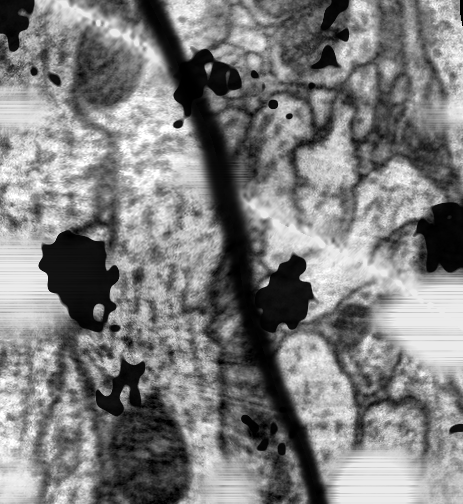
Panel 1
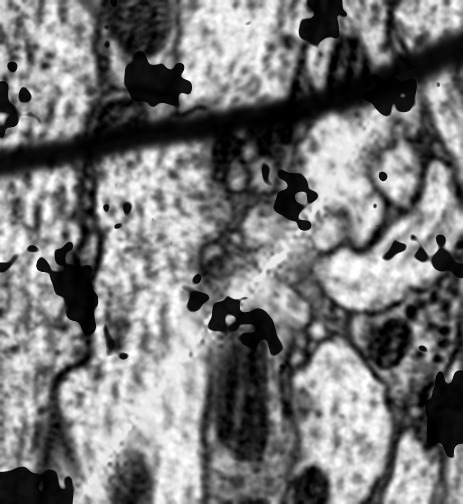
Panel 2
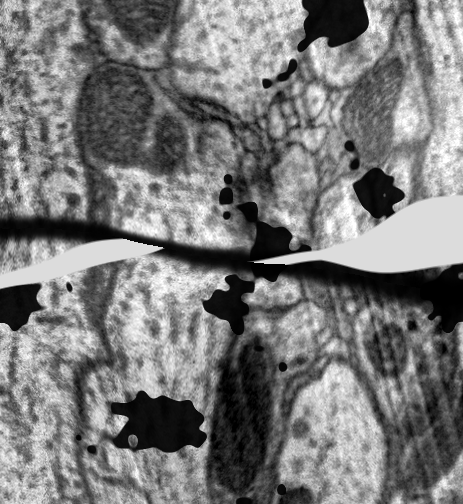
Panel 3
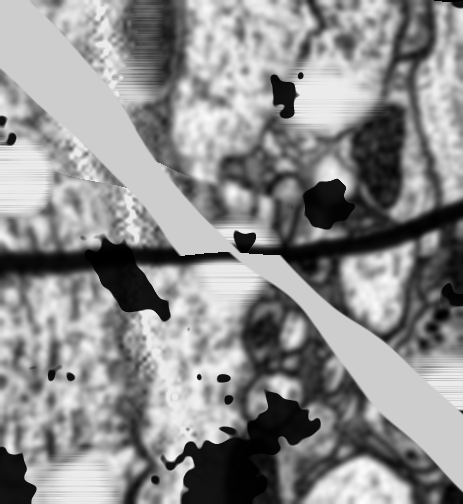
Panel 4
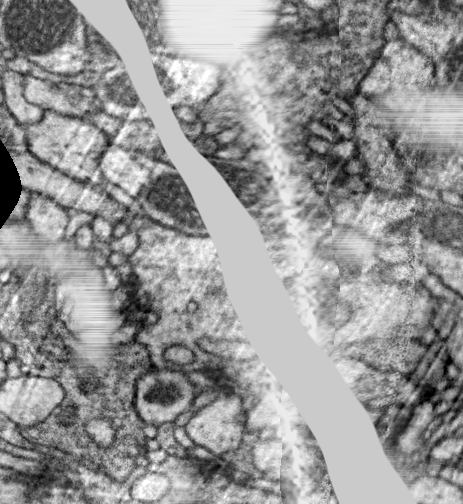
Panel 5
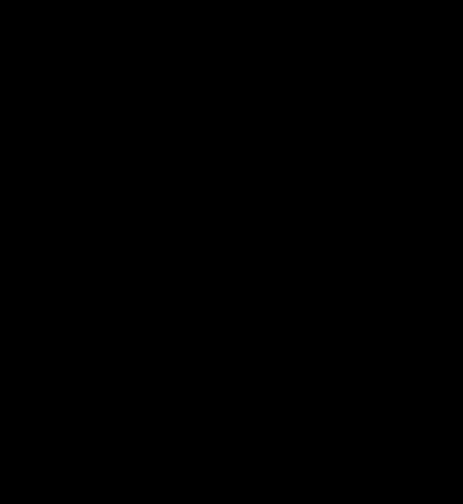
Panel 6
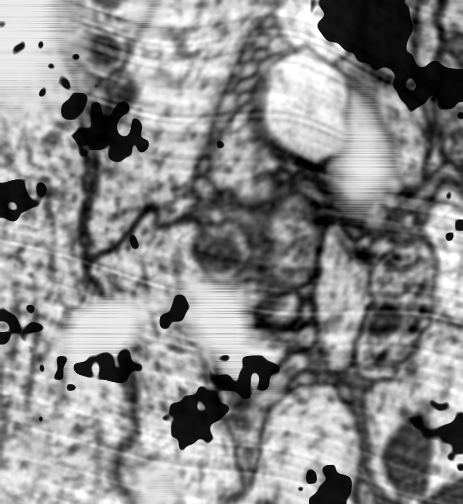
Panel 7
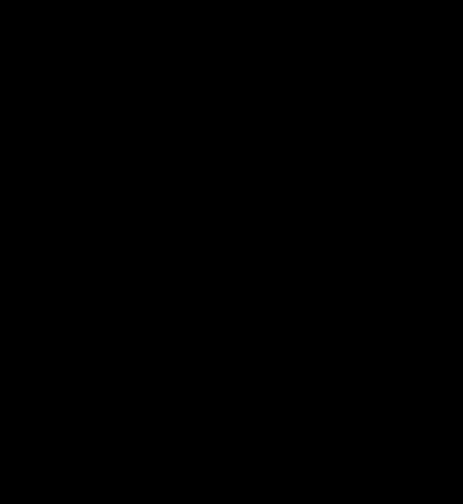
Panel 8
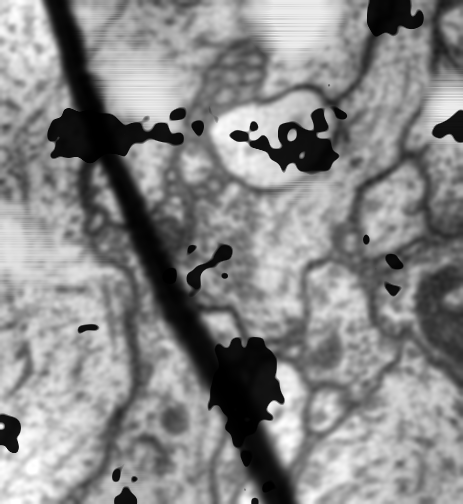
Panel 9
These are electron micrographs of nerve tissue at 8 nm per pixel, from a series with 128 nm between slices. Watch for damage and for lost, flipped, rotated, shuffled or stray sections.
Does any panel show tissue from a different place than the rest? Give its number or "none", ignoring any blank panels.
5

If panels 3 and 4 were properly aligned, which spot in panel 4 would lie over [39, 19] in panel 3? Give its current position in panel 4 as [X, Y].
[26, 133]

